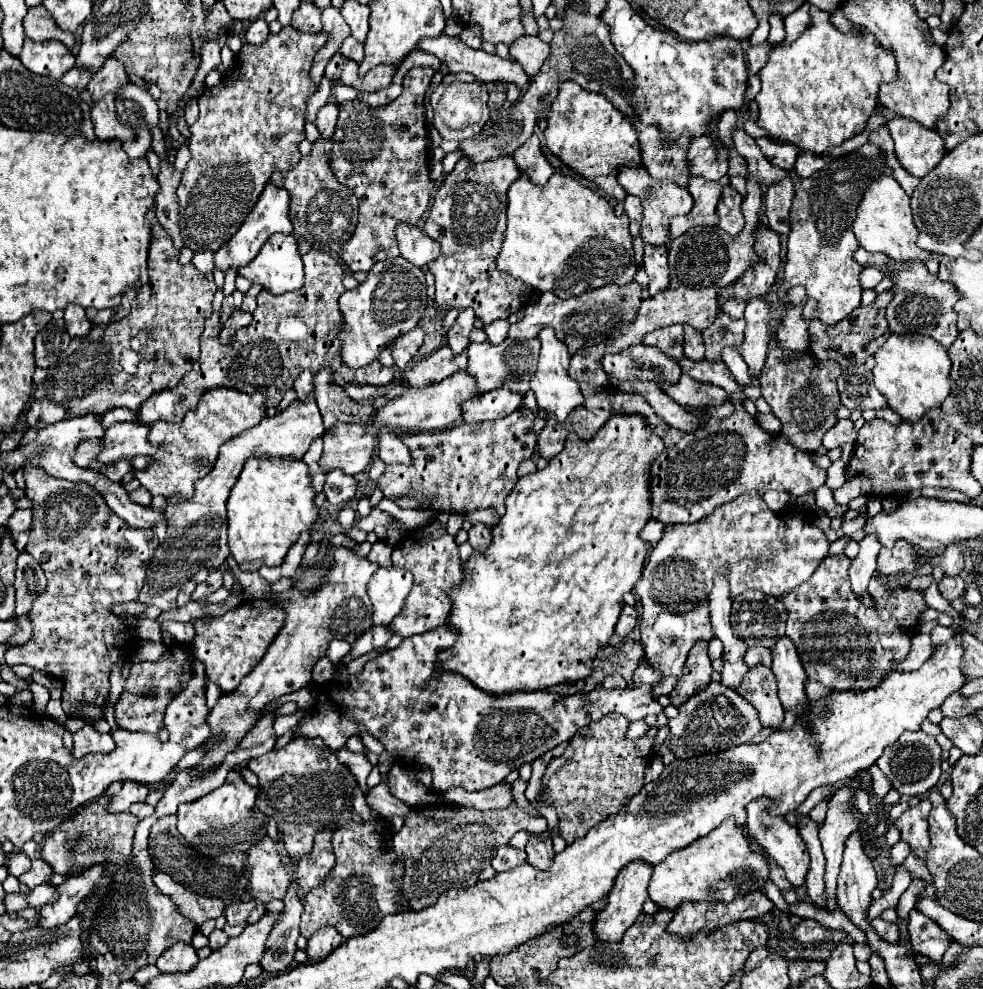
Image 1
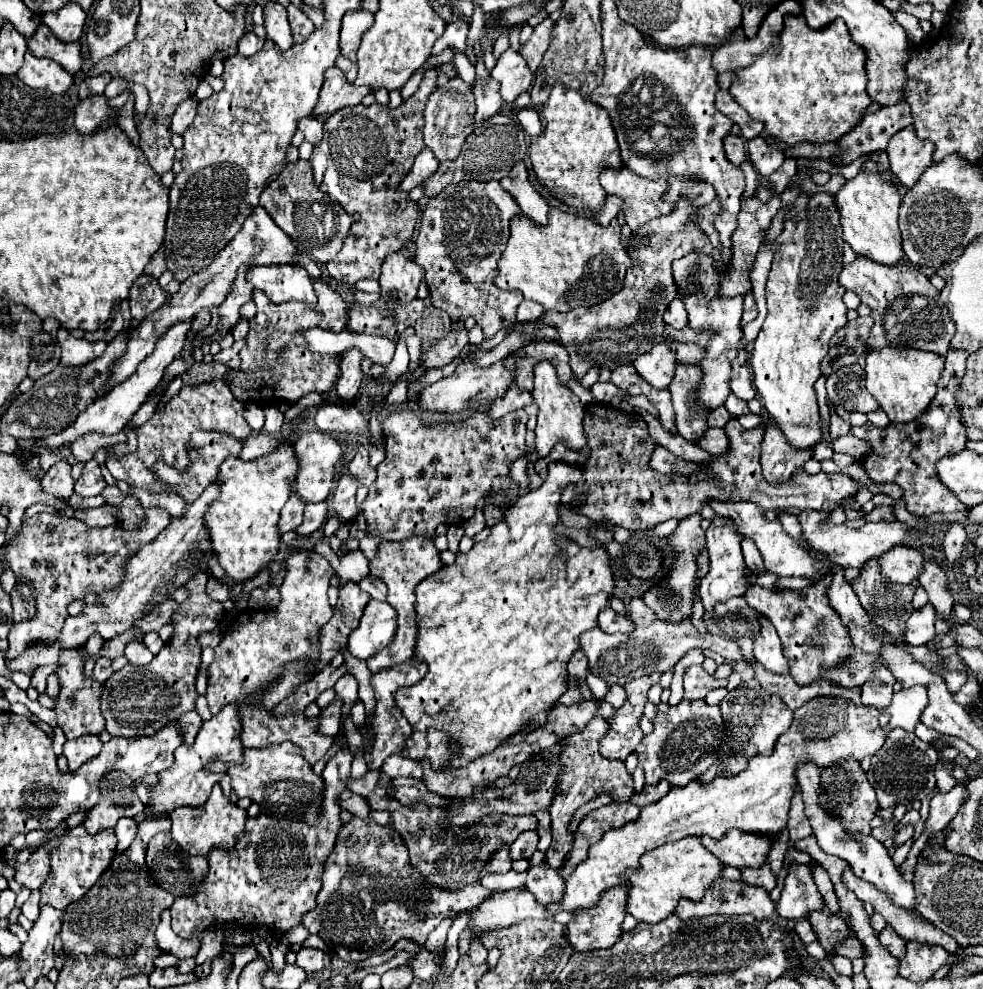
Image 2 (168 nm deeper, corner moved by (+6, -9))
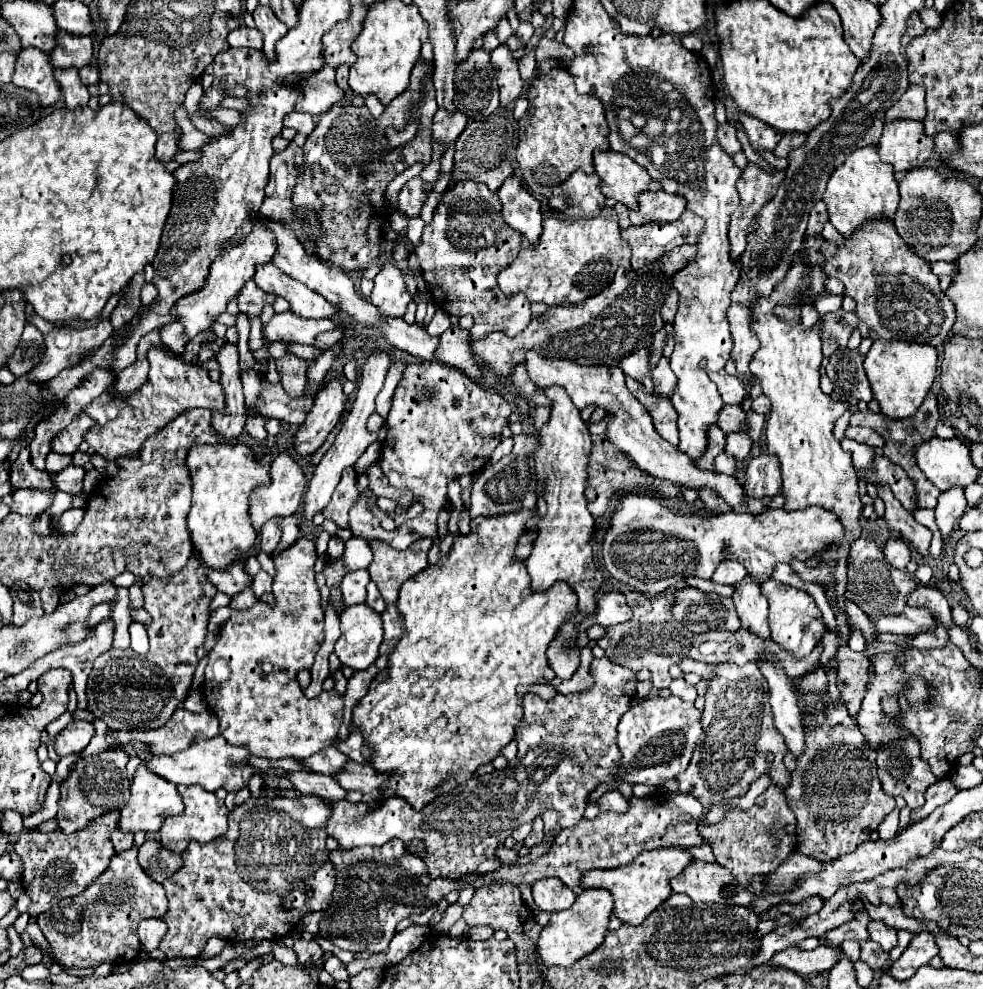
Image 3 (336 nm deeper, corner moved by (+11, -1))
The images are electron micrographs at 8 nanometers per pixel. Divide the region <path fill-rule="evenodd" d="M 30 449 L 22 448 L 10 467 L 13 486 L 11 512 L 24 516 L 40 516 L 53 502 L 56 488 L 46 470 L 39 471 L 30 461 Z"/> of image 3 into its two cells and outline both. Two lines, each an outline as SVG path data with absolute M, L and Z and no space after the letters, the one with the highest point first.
M22 448L18 457L10 467L10 482L13 490L34 489L51 491L54 489L50 474L46 470L39 471L30 461L30 449Z
M56 488L51 491L39 491L34 489L16 489L12 491L13 503L11 512L24 516L40 516L53 502Z

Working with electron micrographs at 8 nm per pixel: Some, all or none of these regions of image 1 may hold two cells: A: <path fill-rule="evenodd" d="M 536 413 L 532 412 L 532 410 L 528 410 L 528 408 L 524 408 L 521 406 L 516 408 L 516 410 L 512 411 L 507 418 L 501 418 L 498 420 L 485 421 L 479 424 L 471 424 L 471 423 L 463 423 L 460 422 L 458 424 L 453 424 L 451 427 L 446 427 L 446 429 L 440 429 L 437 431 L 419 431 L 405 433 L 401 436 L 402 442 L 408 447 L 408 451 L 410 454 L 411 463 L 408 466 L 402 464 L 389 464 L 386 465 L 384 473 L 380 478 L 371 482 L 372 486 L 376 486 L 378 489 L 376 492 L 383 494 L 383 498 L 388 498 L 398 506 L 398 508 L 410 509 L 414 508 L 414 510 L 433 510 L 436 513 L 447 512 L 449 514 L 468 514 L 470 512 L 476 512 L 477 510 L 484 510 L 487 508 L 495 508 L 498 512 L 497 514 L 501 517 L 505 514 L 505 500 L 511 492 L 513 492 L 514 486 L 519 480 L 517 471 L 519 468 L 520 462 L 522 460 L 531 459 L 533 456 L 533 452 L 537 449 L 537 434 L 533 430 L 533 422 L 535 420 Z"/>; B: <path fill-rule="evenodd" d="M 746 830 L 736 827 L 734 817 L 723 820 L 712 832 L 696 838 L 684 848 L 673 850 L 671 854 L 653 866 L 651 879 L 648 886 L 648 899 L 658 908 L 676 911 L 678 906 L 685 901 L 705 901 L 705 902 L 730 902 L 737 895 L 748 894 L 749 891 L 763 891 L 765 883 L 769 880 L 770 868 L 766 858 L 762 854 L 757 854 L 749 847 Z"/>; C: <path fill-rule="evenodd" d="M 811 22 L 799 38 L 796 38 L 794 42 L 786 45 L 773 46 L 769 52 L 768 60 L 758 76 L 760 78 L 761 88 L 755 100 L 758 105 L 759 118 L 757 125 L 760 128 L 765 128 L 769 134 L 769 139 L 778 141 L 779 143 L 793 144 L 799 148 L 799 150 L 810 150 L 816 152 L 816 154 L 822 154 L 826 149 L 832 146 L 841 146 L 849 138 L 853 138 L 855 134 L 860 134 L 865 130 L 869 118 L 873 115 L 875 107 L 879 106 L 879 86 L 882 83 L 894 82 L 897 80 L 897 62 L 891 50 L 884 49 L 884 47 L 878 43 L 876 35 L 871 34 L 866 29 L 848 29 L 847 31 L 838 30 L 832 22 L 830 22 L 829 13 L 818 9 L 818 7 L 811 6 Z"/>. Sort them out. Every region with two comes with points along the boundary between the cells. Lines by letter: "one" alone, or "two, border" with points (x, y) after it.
A: one
B: one
C: one

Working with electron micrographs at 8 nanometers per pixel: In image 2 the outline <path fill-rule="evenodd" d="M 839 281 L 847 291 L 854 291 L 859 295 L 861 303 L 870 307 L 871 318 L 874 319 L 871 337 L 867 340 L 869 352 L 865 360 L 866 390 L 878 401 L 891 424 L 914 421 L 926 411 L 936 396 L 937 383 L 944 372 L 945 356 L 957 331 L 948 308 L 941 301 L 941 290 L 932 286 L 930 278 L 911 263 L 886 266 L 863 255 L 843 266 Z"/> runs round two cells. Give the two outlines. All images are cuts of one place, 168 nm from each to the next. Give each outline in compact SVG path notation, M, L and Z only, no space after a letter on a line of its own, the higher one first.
M859 255L854 262L843 266L839 281L847 291L857 293L861 303L871 309L874 323L867 340L869 350L912 348L942 357L948 354L956 325L941 301L941 290L932 286L930 278L917 266L911 263L886 266Z
M883 348L881 350L869 350L865 360L865 387L872 395L880 408L886 412L891 424L909 423L914 421L930 406L936 396L937 383L944 372L945 357L929 351L921 351L912 348Z

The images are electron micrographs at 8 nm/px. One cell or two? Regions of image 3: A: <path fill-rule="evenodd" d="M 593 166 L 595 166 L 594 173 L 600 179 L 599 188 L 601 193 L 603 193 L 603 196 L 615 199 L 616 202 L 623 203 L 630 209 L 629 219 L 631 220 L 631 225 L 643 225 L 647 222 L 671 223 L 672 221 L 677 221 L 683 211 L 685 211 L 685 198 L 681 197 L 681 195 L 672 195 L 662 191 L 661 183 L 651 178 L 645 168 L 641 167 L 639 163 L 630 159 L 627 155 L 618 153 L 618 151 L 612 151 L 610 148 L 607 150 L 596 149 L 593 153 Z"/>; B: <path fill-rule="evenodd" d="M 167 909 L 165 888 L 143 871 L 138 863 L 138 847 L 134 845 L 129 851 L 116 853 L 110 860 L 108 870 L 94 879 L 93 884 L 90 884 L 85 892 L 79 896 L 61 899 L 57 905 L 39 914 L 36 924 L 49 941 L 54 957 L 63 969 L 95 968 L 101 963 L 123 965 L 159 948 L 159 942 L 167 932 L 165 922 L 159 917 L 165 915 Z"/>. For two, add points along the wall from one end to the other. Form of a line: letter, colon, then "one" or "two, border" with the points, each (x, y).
A: two, border (661, 190), (644, 190), (636, 198), (637, 207), (630, 210)
B: two, border (158, 917), (146, 917), (137, 926), (136, 933), (143, 953)

